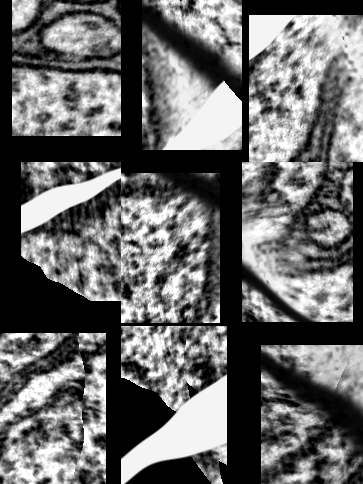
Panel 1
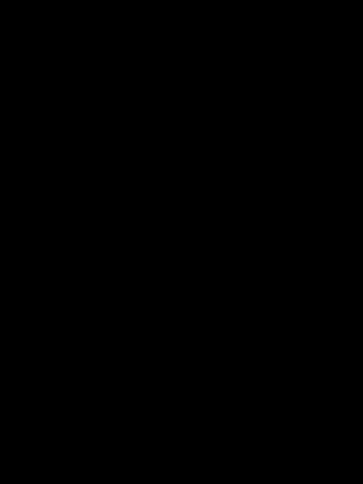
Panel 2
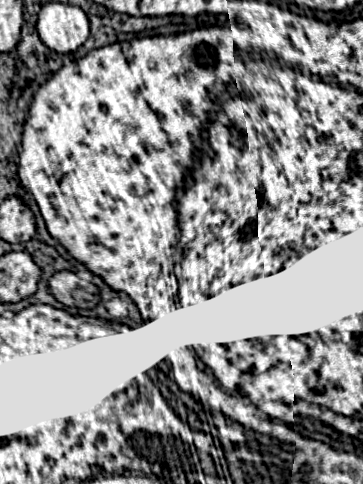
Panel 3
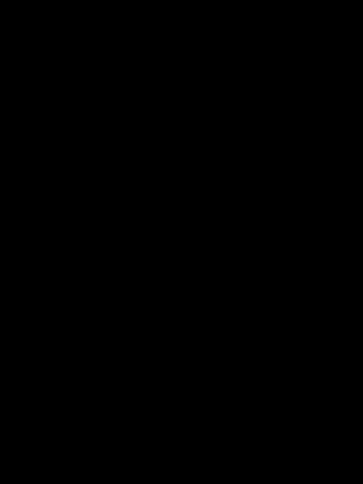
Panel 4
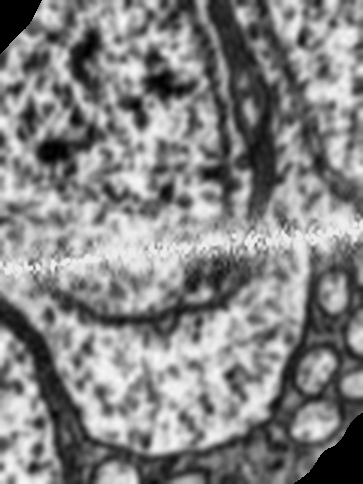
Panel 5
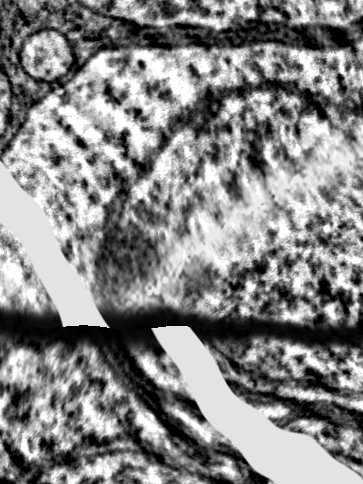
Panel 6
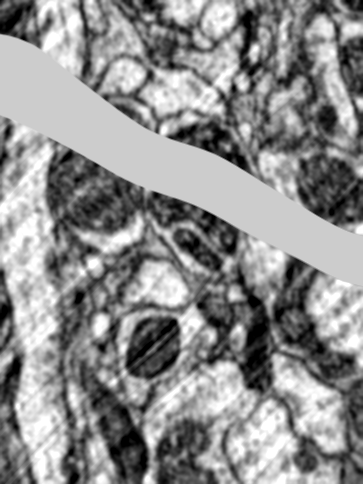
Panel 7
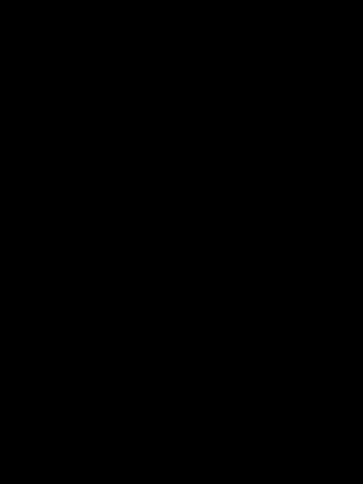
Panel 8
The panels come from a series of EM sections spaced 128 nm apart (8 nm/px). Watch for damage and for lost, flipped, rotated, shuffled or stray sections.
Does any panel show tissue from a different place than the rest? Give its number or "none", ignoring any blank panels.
7

